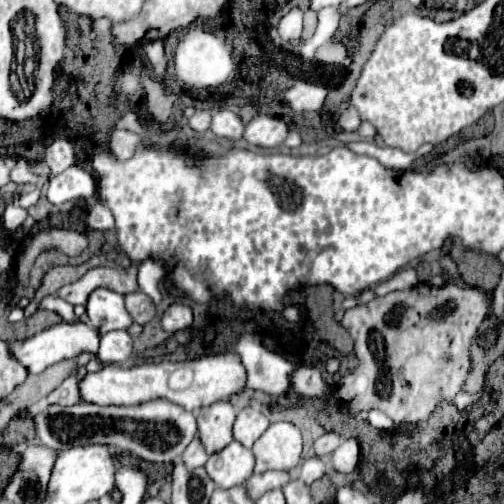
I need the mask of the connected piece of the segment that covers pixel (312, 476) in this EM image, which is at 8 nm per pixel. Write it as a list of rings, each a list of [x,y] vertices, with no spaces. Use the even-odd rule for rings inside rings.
[[[314,456],[314,458],[308,458],[304,460],[302,464],[302,470],[300,470],[300,480],[306,482],[306,486],[310,486],[314,480],[322,478],[326,474],[326,464],[322,458]]]

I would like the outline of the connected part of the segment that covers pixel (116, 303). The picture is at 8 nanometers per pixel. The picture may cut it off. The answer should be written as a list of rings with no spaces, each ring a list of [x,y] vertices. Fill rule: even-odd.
[[[108,288],[94,290],[88,298],[86,310],[92,326],[100,334],[106,334],[112,330],[126,330],[132,324],[132,318],[124,306],[124,296]]]

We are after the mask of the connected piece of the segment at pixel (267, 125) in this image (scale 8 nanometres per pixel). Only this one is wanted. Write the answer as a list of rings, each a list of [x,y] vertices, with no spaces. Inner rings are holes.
[[[258,114],[252,122],[246,124],[244,140],[260,148],[276,148],[284,142],[286,134],[288,134],[288,126],[284,120]]]

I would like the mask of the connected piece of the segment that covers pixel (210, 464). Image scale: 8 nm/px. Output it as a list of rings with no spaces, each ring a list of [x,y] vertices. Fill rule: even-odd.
[[[232,440],[224,450],[214,452],[206,462],[206,472],[218,488],[232,488],[244,484],[252,476],[254,454],[240,442]]]

